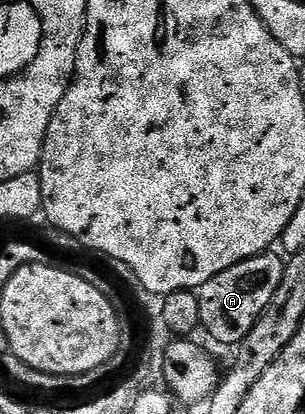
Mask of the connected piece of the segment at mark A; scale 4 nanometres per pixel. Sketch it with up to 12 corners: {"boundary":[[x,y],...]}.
{"boundary":[[268,250],[197,290],[202,331],[238,346],[272,302]]}

